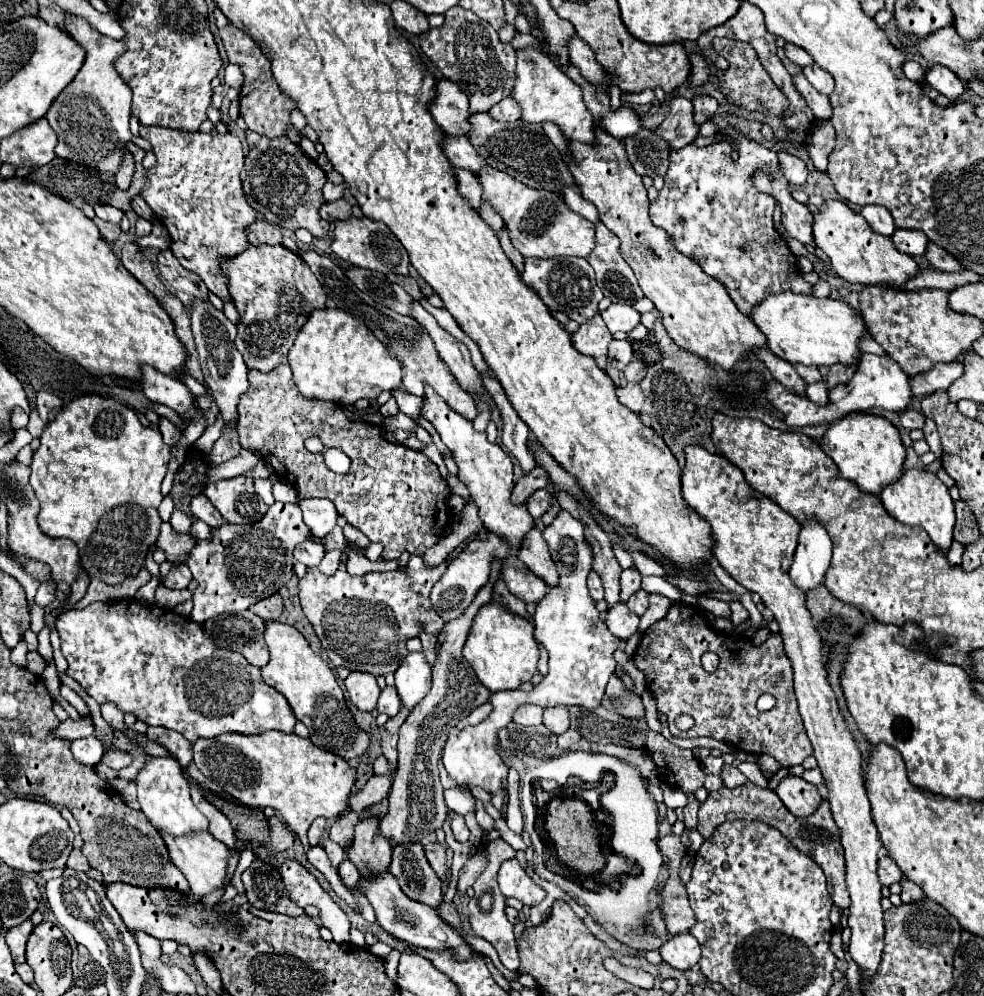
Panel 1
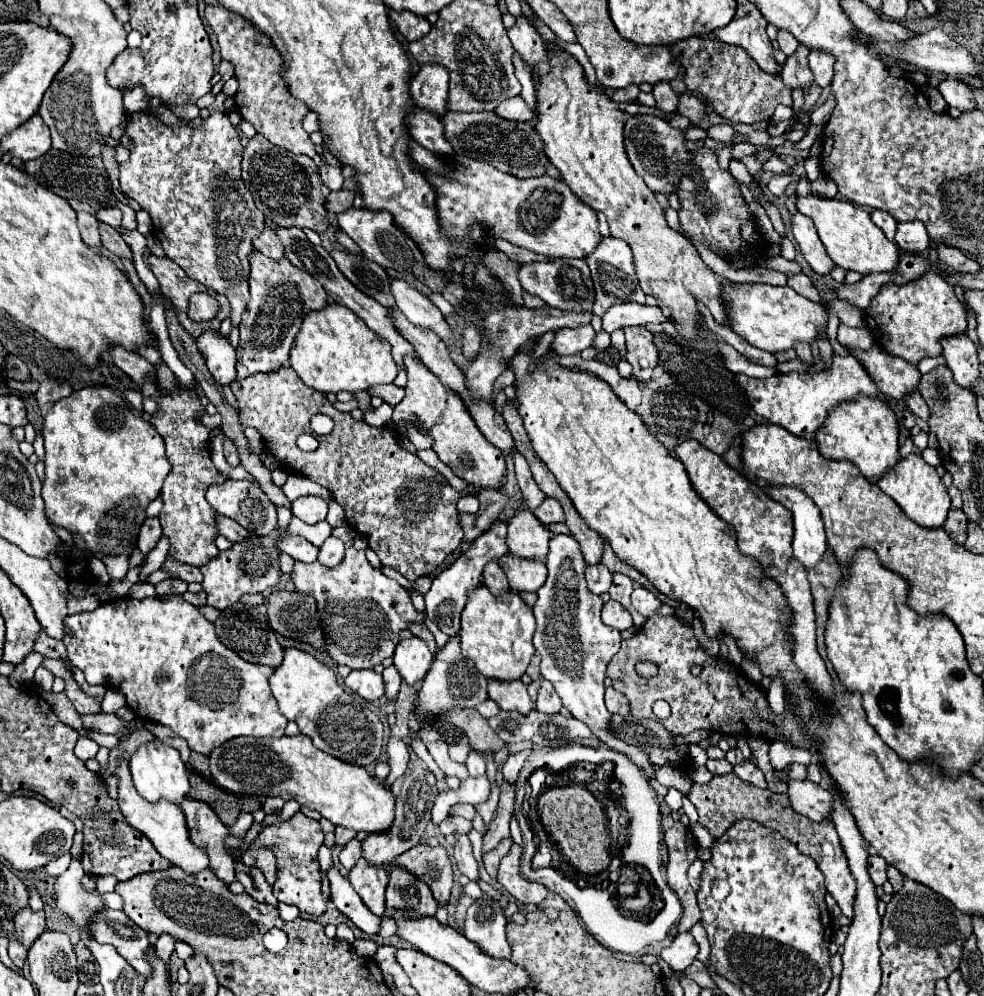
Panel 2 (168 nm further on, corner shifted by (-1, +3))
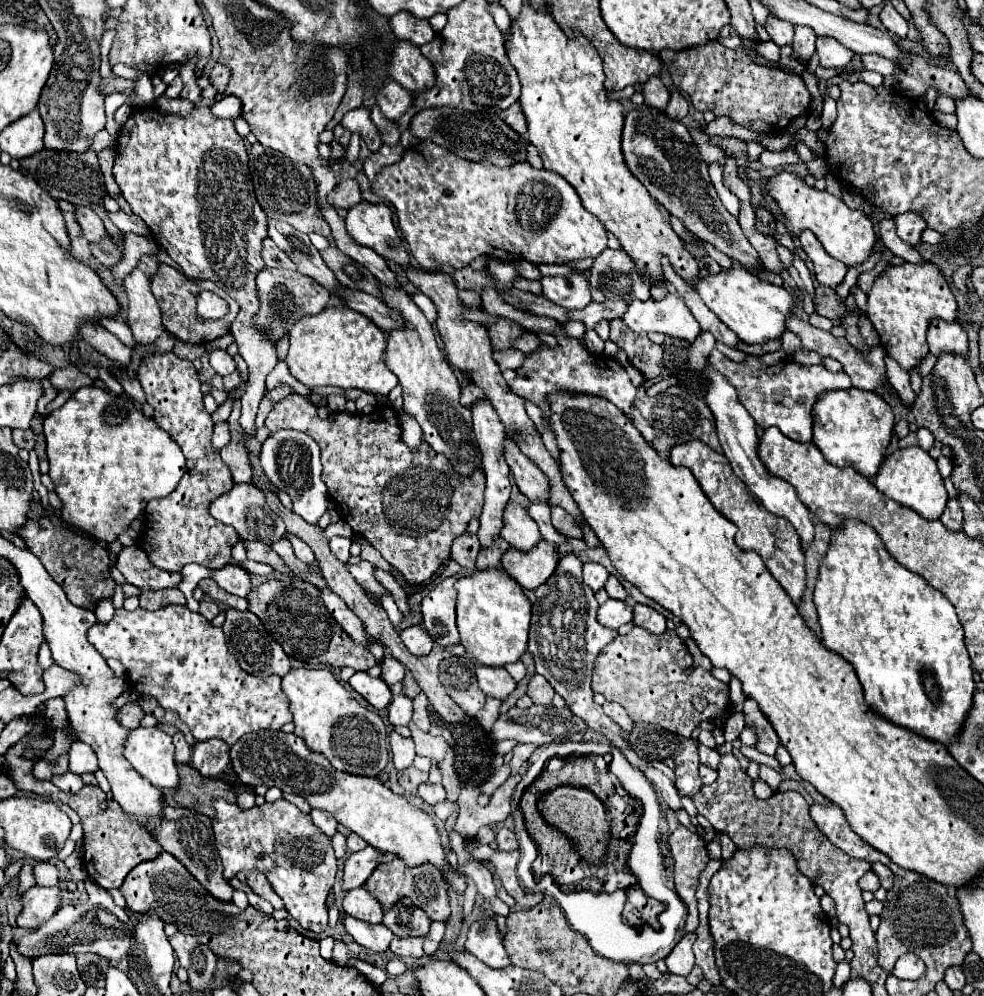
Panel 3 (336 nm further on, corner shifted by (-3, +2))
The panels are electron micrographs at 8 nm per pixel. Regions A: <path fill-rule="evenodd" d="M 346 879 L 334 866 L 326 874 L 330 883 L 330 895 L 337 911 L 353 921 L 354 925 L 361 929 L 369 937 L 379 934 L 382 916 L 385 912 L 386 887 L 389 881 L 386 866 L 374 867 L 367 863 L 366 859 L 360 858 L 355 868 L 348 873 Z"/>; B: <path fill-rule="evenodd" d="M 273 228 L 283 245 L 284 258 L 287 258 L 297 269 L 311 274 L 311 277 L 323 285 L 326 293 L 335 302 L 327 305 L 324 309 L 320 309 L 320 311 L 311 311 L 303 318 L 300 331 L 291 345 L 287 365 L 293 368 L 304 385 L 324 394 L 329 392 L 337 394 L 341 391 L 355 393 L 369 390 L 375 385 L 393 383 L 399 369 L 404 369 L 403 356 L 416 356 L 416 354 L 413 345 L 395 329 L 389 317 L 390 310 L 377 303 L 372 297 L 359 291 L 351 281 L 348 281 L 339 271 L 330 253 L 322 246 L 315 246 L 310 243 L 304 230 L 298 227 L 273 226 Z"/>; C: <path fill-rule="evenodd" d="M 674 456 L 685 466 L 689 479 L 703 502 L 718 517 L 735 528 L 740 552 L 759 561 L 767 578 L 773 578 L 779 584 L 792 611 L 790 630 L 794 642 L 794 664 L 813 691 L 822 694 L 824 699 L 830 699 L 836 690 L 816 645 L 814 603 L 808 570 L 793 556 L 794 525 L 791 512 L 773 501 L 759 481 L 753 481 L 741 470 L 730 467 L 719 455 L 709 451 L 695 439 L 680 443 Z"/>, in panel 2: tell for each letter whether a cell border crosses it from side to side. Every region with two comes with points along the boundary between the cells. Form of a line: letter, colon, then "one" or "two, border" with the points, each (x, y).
A: two, border (348, 879), (360, 900), (374, 914), (381, 917)
B: two, border (335, 303), (350, 308), (381, 336), (391, 348), (392, 359), (400, 367)
C: one

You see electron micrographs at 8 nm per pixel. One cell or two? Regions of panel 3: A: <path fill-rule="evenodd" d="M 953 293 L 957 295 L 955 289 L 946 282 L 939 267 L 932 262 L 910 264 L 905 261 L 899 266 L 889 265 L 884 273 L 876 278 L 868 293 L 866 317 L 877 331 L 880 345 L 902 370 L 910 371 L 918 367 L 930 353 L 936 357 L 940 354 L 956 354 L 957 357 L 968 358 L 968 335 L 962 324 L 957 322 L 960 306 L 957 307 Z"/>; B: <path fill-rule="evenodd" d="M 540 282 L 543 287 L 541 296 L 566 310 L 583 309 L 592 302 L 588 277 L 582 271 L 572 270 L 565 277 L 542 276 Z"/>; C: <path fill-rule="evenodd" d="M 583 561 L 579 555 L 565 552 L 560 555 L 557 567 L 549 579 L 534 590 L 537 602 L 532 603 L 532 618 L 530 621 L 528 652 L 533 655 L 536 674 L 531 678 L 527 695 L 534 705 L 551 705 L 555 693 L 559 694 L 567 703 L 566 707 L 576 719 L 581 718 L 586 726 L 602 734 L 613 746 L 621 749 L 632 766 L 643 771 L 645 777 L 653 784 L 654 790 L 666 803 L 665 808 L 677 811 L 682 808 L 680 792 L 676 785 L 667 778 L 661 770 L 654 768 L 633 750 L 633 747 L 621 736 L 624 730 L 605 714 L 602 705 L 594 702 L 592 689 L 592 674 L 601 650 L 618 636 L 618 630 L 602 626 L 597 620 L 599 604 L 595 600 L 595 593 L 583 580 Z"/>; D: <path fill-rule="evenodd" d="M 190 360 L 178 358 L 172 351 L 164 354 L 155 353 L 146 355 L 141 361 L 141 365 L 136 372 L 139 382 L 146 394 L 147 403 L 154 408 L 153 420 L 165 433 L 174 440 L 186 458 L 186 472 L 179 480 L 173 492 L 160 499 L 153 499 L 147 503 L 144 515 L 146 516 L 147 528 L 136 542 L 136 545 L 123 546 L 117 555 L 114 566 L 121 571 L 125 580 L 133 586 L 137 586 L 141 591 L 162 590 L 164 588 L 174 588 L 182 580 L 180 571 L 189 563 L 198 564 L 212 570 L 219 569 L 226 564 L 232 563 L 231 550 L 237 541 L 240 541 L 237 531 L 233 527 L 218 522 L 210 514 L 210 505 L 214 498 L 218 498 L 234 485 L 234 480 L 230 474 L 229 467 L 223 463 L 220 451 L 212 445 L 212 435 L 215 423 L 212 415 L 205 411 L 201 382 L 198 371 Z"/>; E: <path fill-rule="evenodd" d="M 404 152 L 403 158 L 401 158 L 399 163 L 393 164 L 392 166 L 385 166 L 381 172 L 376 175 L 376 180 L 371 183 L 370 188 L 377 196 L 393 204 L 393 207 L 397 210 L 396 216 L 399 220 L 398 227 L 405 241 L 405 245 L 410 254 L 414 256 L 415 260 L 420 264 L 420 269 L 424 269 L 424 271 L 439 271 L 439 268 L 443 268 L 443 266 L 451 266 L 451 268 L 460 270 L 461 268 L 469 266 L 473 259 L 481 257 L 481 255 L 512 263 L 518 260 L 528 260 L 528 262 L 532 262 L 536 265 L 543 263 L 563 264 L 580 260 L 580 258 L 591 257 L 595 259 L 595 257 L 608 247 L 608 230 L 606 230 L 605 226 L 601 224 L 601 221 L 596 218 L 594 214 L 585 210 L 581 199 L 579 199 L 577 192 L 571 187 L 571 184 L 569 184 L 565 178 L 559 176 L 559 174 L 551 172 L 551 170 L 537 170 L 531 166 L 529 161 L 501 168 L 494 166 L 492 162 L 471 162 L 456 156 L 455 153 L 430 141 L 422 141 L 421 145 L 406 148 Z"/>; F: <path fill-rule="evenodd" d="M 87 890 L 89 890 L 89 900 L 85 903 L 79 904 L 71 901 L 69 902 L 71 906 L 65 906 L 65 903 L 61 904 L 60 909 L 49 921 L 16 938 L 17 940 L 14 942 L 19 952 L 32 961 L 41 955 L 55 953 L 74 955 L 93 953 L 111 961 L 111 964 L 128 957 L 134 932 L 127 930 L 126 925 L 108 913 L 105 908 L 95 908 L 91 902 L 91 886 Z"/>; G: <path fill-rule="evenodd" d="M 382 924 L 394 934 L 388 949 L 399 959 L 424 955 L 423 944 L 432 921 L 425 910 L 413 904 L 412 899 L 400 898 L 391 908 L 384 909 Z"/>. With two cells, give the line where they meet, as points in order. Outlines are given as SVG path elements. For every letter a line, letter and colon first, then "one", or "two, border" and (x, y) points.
A: two, border (956, 321), (948, 322), (936, 318), (928, 326), (926, 341), (930, 352)
B: one
C: two, border (536, 674), (539, 673), (555, 692)
D: two, border (136, 545), (158, 567), (166, 571), (179, 573)
E: one
F: one
G: two, border (426, 935), (410, 935), (394, 936)

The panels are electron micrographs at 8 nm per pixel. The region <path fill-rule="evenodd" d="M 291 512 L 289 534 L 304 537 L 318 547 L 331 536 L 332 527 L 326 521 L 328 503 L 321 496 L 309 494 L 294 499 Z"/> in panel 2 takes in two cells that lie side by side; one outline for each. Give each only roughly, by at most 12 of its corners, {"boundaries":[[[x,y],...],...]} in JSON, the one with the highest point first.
{"boundaries":[[[321,496],[292,501],[292,515],[307,524],[326,520]],[[295,516],[287,532],[321,547],[331,536],[326,520],[304,523]]]}

